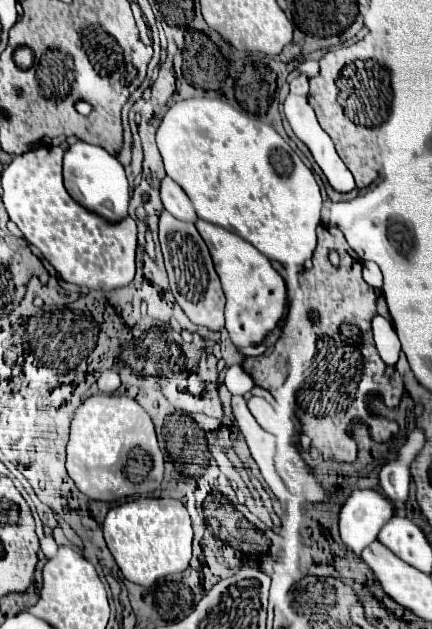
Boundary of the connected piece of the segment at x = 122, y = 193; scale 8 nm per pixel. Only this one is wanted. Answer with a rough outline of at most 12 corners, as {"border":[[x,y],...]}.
{"border":[[78,140],[64,154],[64,186],[108,222],[128,216],[120,160]]}

